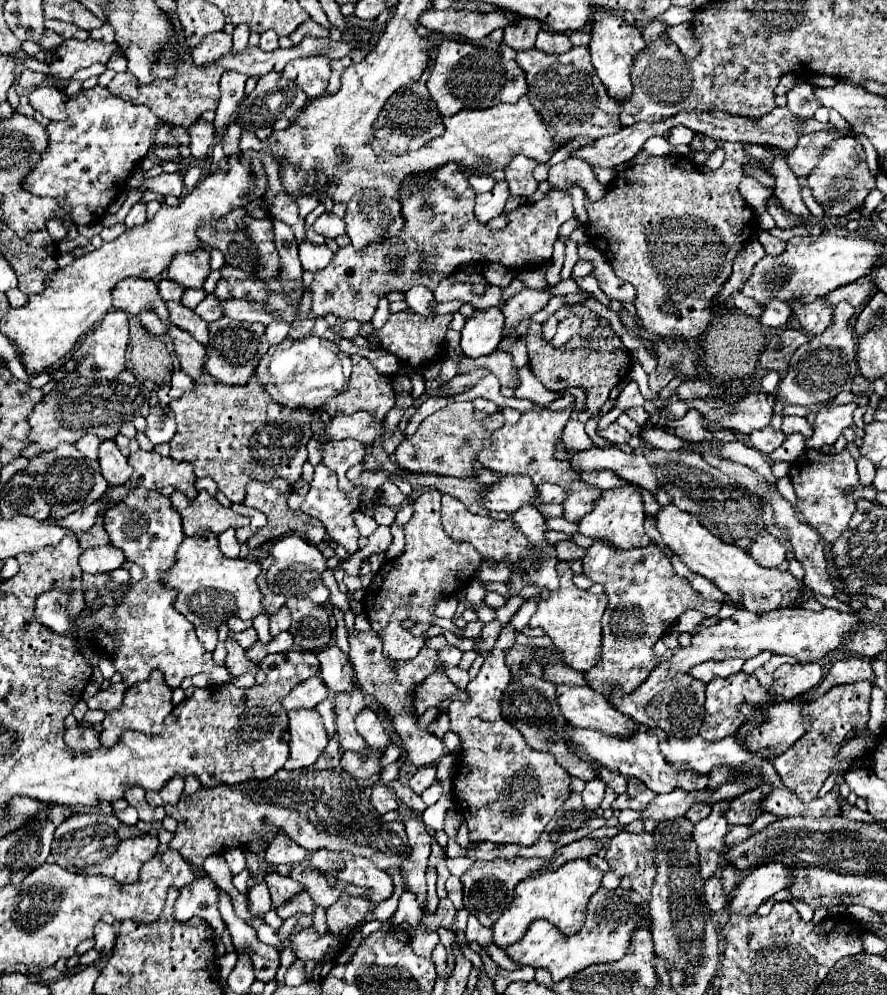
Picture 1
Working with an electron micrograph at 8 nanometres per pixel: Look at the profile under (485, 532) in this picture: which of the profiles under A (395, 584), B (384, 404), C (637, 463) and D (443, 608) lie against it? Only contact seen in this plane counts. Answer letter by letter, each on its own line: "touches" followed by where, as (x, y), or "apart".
A: touches (452, 537)
B: apart
C: apart
D: apart

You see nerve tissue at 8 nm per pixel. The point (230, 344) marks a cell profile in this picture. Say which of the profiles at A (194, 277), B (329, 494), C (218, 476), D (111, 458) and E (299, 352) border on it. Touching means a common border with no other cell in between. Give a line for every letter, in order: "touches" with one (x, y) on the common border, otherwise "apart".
A: apart
B: apart
C: touches (225, 382)
D: apart
E: touches (257, 364)

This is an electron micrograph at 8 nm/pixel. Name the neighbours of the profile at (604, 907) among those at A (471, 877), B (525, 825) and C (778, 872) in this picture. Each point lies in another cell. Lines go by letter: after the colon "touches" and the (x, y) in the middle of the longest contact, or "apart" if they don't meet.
A: apart
B: apart
C: apart

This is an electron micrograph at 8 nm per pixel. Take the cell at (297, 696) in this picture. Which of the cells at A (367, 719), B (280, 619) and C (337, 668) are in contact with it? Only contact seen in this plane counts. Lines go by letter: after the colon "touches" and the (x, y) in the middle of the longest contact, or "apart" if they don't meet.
A: apart
B: apart
C: touches (324, 683)

